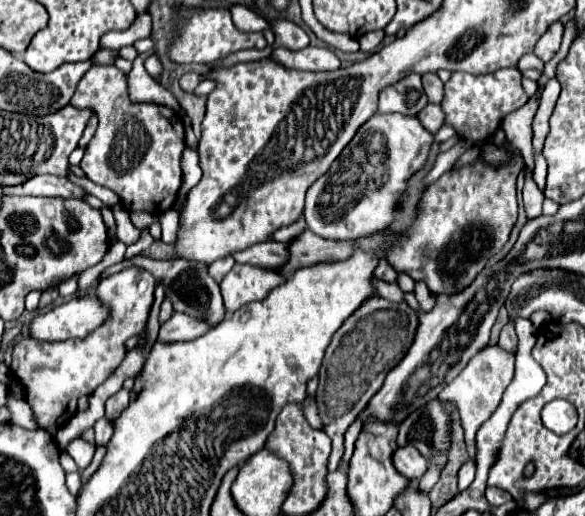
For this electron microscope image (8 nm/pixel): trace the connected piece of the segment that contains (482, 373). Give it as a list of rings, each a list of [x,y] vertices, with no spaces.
[[[493,344],[485,346],[481,352],[477,352],[469,360],[469,364],[463,368],[463,372],[438,395],[441,401],[453,402],[457,406],[461,424],[464,428],[467,454],[469,454],[471,460],[475,460],[475,456],[477,456],[477,442],[475,442],[477,430],[495,412],[497,404],[501,402],[501,396],[503,396],[505,388],[509,386],[509,380],[513,378],[513,360],[515,360],[515,354],[501,350],[497,344],[495,346]]]

